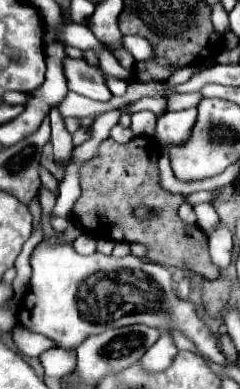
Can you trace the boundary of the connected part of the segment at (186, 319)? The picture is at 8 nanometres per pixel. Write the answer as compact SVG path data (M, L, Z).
M68 244L36 246L30 264L30 292L18 308L18 322L56 340L62 348L76 348L86 336L100 334L110 328L148 324L158 330L178 330L194 342L196 350L204 358L212 362L224 360L216 334L196 314L196 304L176 294L172 274L162 264L134 254L122 258L100 252L82 256Z

